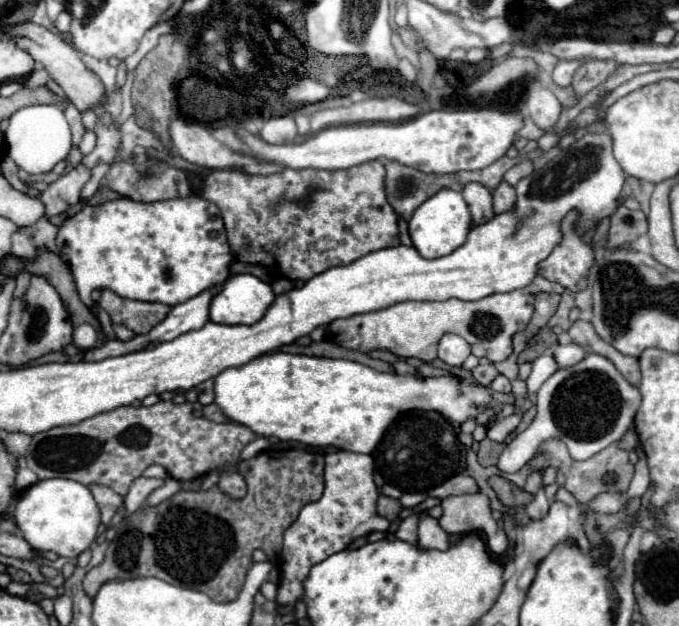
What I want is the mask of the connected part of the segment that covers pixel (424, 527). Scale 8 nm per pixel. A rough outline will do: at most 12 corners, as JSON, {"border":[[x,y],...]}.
{"border":[[419,517],[419,545],[447,551],[449,535],[437,519]]}

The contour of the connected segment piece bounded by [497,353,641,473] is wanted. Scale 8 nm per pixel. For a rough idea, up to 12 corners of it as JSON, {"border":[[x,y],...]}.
{"border":[[591,353],[537,391],[537,415],[497,467],[553,437],[589,459],[633,427],[639,389]]}

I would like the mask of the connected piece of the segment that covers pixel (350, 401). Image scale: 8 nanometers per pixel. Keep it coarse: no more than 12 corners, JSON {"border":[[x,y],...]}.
{"border":[[267,353],[215,377],[261,437],[373,453],[405,411],[513,415],[459,375]]}

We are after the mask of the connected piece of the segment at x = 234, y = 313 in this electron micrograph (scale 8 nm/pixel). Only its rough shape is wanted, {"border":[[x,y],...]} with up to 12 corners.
{"border":[[231,275],[211,301],[209,319],[253,325],[271,307],[271,285]]}

